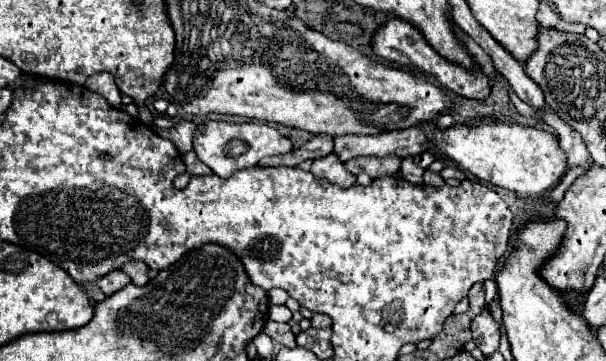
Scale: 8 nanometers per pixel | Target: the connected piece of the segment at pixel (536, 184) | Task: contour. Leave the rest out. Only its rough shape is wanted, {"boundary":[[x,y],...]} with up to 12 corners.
{"boundary":[[483,121],[435,129],[463,171],[521,197],[567,173],[557,137]]}

